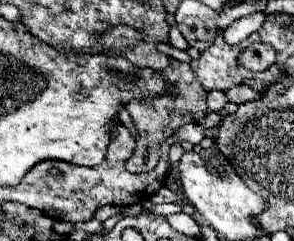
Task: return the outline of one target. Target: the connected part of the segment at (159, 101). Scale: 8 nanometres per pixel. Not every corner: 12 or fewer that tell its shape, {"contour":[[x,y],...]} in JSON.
{"contour":[[188,63],[162,69],[166,95],[132,99],[138,141],[124,163],[152,171],[160,143],[206,117],[206,89]]}

